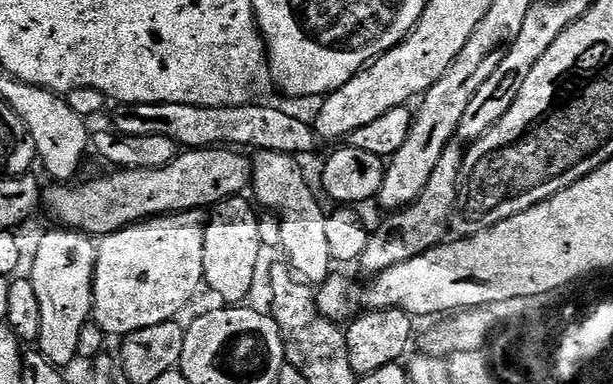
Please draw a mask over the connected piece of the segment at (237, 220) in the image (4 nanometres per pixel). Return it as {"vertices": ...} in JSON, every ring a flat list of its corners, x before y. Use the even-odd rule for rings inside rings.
{"vertices":[[232,197,224,203,216,203,206,220,203,281,223,298,224,304,242,304,246,300,243,298,250,293,251,286,255,283,259,254,264,254,265,251,261,241,259,216,260,212,253,206,250,198]]}

